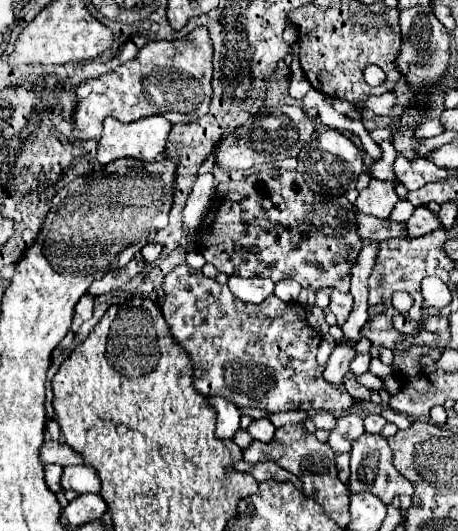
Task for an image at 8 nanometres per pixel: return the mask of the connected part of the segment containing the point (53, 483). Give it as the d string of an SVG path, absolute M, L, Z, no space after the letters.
M54 464L44 466L44 480L52 492L62 492L60 490L60 476L62 476L62 466L54 466Z

